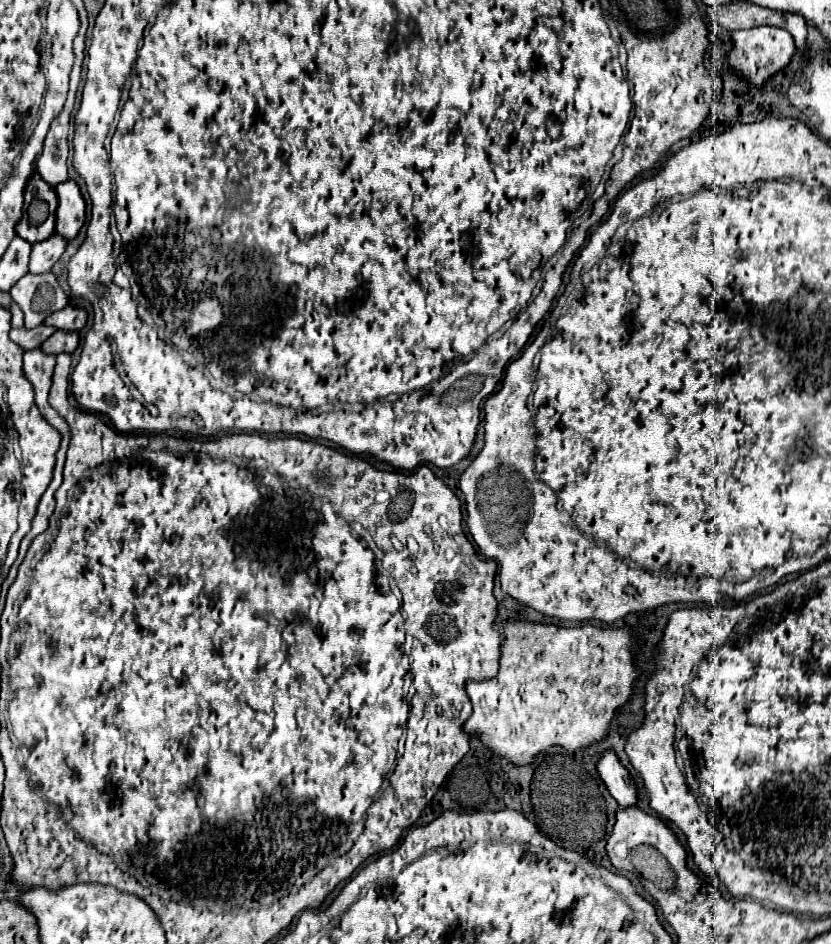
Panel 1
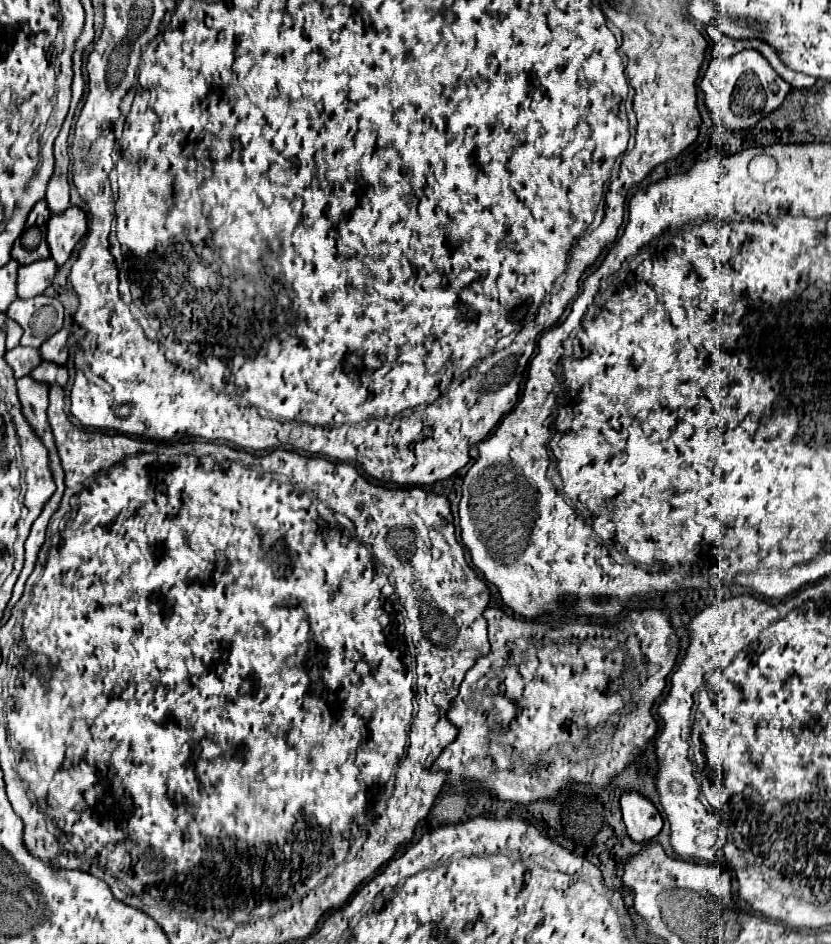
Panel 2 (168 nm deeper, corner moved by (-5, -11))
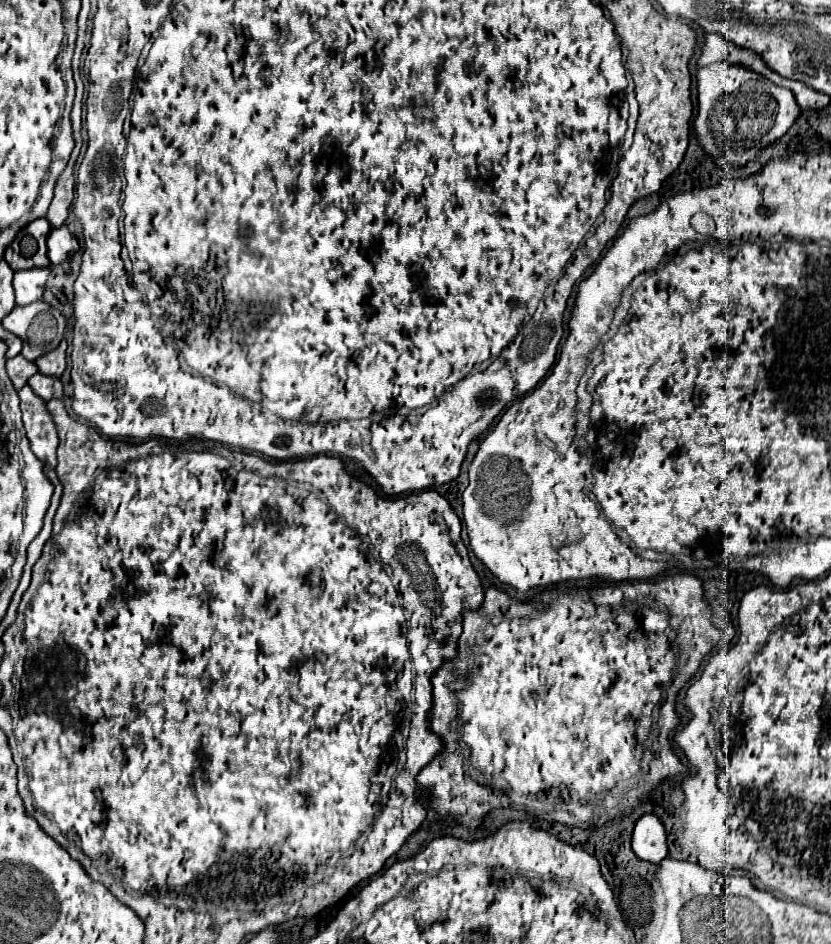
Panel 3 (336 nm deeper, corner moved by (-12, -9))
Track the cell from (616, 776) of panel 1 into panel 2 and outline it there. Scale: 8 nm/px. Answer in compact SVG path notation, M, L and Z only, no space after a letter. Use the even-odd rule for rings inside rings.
M627 792L621 796L621 810L627 834L633 842L647 846L659 834L663 822L657 808L647 798Z

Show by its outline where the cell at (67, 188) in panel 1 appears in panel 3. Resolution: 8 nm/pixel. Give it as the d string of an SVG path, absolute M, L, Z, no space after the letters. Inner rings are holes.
M64 224L62 228L52 228L48 236L48 258L56 266L64 260L68 260L74 252L78 250L78 240L76 236L68 230Z

